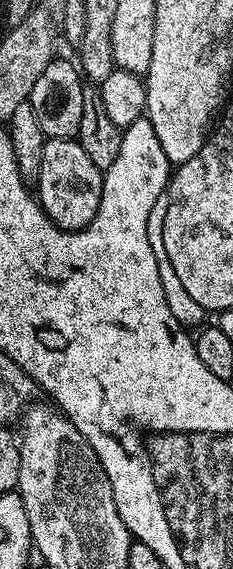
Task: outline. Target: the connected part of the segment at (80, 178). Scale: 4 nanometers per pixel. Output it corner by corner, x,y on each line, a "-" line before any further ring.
50,137
43,147
43,161
39,163
35,178
35,196
41,202
41,210
60,229
85,229
99,211
102,180
102,170
97,169
95,163
91,163
87,151
83,151
78,141

